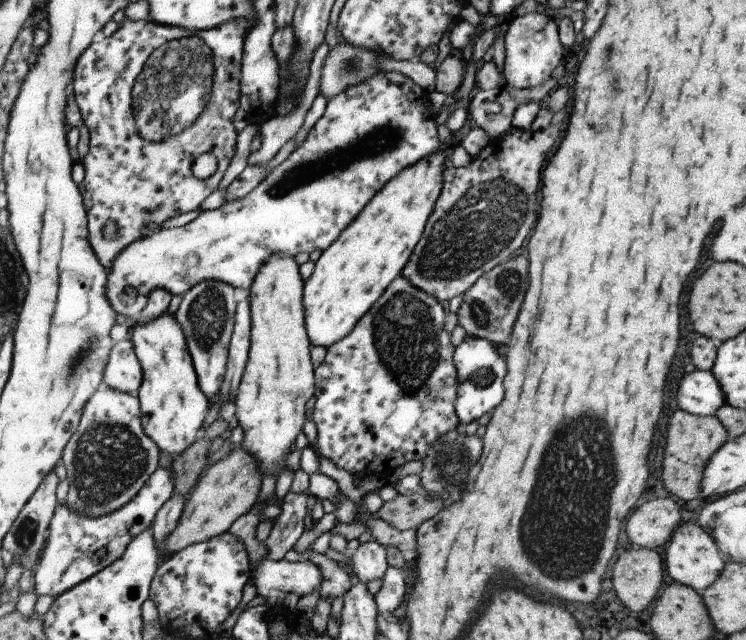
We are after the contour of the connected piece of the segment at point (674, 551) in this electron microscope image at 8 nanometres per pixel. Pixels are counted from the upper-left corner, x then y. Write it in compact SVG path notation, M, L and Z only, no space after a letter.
M684 522L675 527L670 536L669 542L663 547L666 556L665 565L667 574L676 582L701 594L718 576L725 564L725 559L721 556L715 541L707 532L693 523Z

